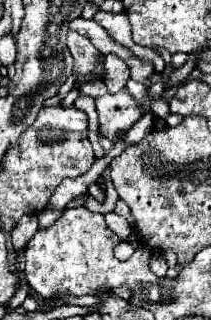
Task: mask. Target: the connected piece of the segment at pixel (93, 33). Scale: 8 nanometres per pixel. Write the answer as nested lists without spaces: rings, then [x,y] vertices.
[[[77,17],[77,19],[73,21],[73,31],[77,31],[77,33],[85,35],[87,39],[91,39],[91,43],[93,43],[103,55],[107,55],[107,53],[115,53],[115,55],[119,55],[119,57],[129,65],[131,55],[127,53],[127,49],[123,49],[121,45],[117,45],[117,43],[109,37],[109,33],[107,33],[101,25],[97,25],[95,21]]]

